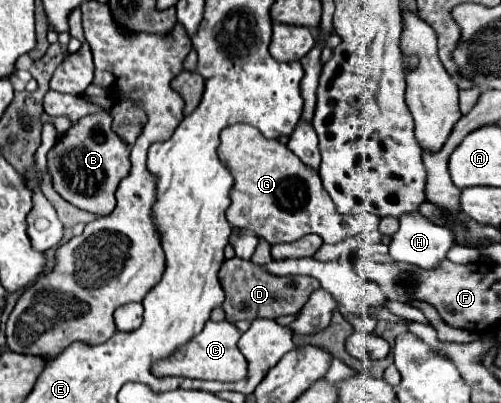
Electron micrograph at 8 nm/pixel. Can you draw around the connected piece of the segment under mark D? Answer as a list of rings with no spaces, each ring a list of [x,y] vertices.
[[[241,258],[225,260],[219,270],[219,280],[225,290],[223,310],[227,314],[227,320],[233,324],[237,320],[255,320],[255,318],[275,320],[285,314],[297,314],[303,308],[303,304],[309,300],[311,292],[319,288],[319,284],[315,284],[315,278],[273,276],[263,266],[257,266]]]

